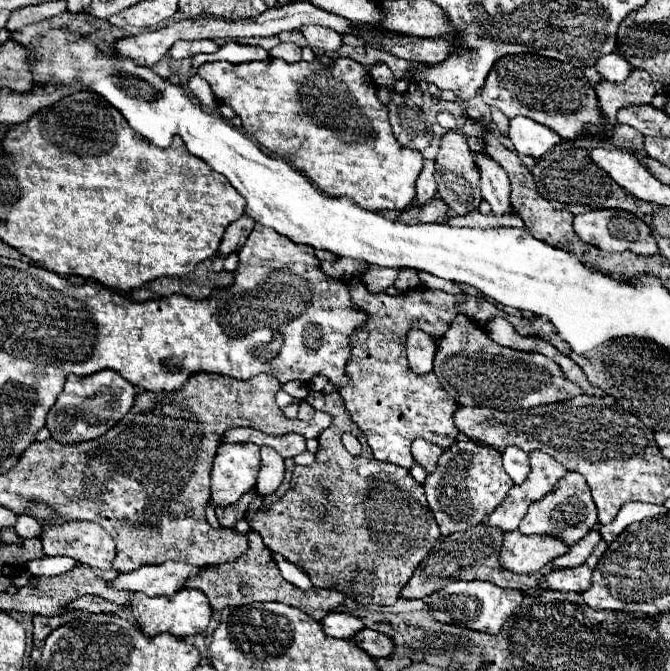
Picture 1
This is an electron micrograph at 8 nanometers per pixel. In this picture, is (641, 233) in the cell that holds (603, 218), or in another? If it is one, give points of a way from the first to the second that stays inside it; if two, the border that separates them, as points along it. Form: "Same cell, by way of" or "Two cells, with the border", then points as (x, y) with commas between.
Same cell, by way of (609, 213), (639, 224)

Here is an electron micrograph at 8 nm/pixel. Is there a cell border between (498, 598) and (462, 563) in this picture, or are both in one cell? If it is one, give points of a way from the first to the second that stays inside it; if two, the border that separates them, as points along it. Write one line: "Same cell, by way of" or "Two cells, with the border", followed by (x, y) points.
Two cells, with the border (422, 600), (424, 597), (434, 593), (434, 591), (442, 588), (443, 584), (448, 584), (452, 581), (491, 581), (503, 588), (520, 590)

